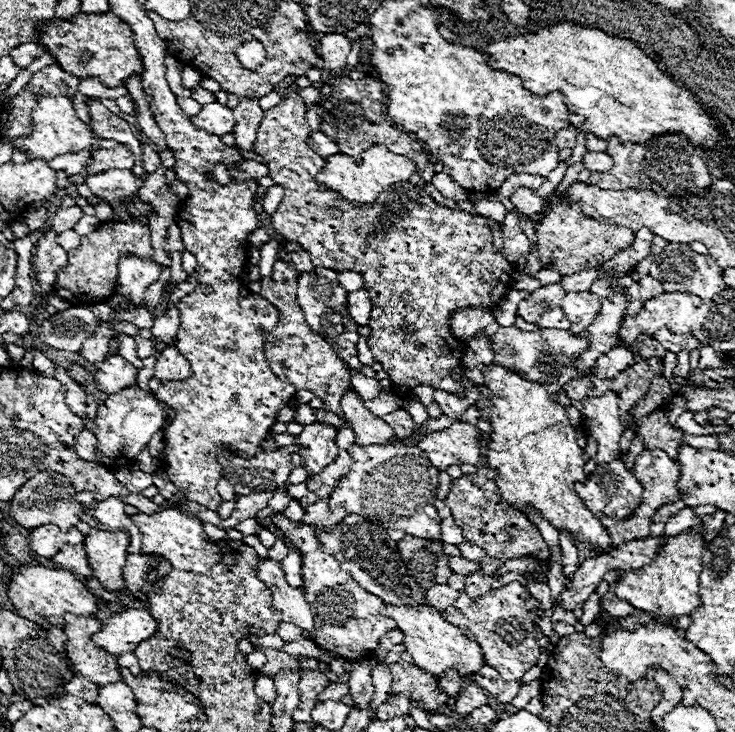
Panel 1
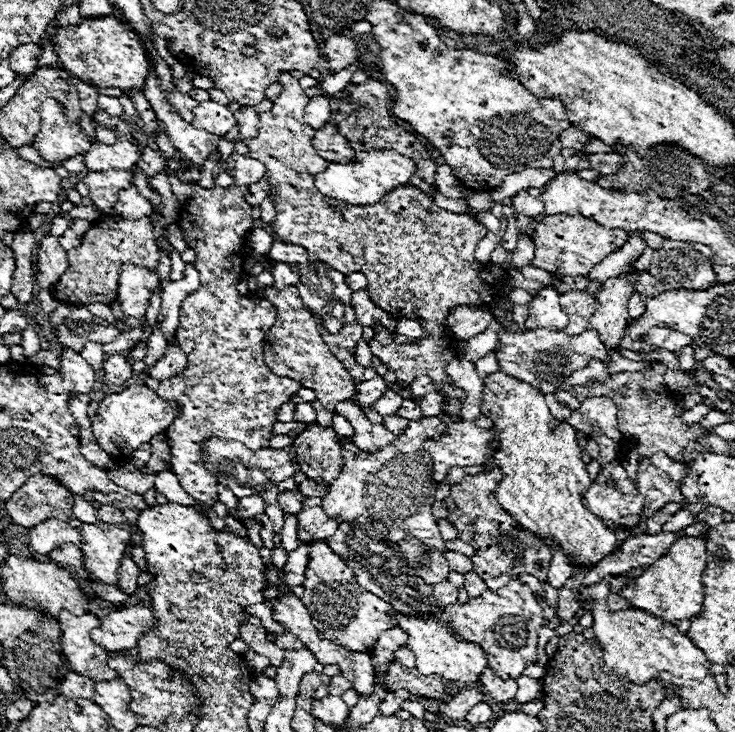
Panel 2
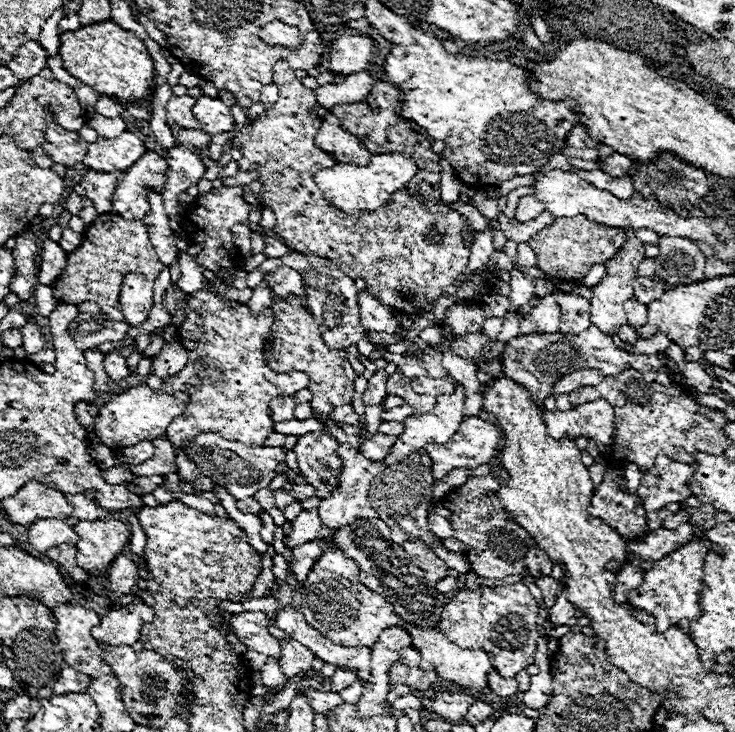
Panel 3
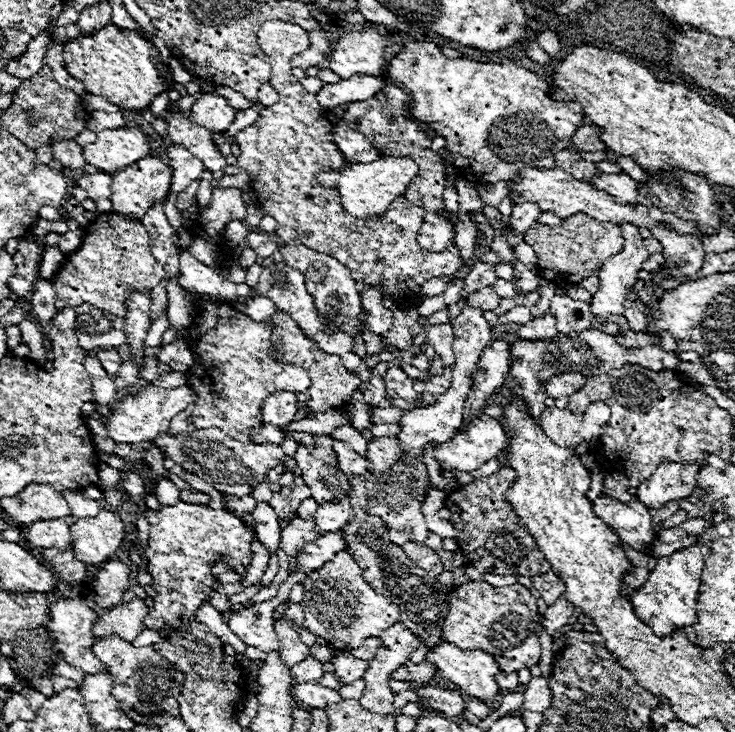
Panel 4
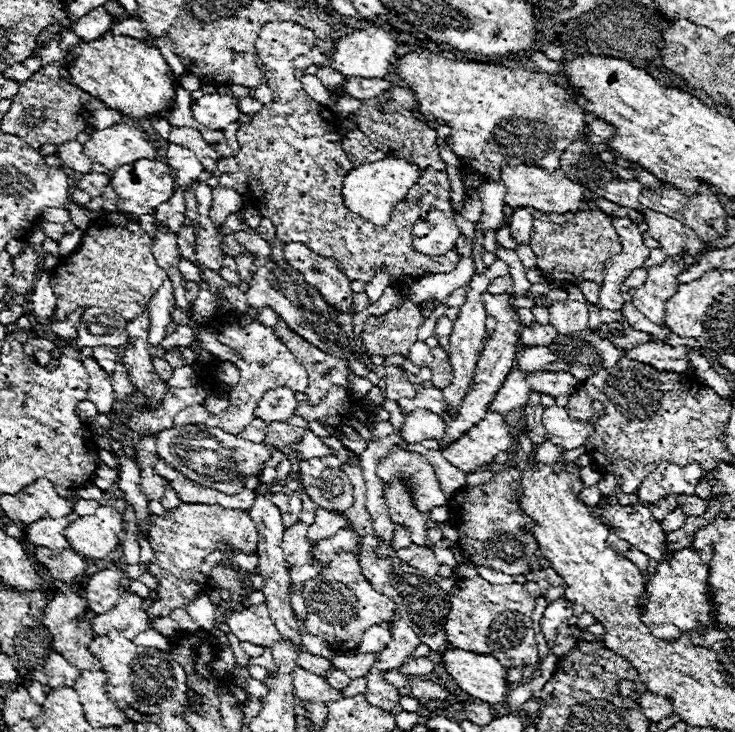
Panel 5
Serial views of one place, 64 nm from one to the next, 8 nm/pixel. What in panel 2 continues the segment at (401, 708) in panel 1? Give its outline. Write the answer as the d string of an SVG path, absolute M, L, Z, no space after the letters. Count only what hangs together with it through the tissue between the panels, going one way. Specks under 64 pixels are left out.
M388 692L386 700L380 704L380 714L392 716L392 714L396 714L396 710L400 710L400 704L402 704L402 698L394 696L394 692Z

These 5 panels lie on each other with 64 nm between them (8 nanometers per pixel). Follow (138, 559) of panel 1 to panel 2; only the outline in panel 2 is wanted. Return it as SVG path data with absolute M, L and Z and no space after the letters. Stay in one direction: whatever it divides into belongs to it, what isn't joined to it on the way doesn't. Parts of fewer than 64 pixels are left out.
M124 556L118 568L118 590L122 590L124 594L132 594L138 588L136 584L138 576L140 576L140 568L136 566L136 562L130 556Z

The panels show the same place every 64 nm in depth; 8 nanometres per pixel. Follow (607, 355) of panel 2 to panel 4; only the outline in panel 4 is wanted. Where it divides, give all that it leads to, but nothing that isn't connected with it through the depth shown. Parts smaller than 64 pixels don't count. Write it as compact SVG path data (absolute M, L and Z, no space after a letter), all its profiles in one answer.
M590 328L588 332L580 332L580 336L564 336L558 334L556 338L542 342L530 342L530 340L516 340L512 342L512 354L510 354L510 376L518 378L518 382L522 384L524 390L524 402L526 402L526 410L528 414L536 420L536 424L540 424L540 414L546 408L544 406L544 398L546 392L542 388L542 382L548 380L550 376L556 374L564 374L564 372L580 372L584 376L596 376L596 374L606 374L614 368L620 368L622 364L630 362L630 364L640 364L642 368L650 368L650 370L678 370L680 364L680 352L668 352L662 346L644 346L644 348L624 348L620 344L616 344L614 336L604 334L600 330Z

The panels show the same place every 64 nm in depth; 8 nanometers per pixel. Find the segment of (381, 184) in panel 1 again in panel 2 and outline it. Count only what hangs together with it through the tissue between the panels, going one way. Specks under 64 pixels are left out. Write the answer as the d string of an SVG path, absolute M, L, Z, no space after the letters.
M370 150L360 154L360 162L354 164L336 164L332 162L324 172L314 176L316 188L334 200L340 200L346 206L374 206L382 200L392 188L408 184L410 176L416 172L414 160L394 152L394 150Z

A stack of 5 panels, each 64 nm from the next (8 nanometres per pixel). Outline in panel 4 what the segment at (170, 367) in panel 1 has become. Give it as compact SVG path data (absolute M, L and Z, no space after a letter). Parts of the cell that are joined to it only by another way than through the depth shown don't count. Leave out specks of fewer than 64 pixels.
M172 342L162 346L162 350L156 356L160 362L168 364L172 370L188 370L194 362L192 350L184 342Z

